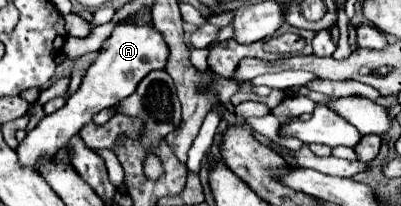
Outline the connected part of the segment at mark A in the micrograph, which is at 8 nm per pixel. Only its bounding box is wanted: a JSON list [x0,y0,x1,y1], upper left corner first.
[16,17,170,169]

